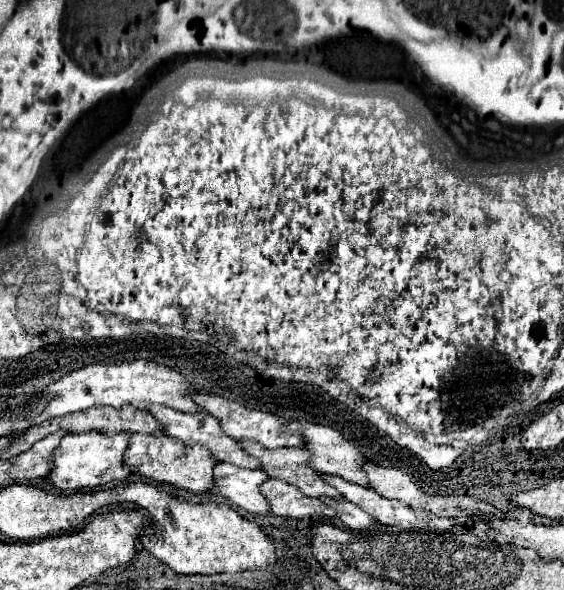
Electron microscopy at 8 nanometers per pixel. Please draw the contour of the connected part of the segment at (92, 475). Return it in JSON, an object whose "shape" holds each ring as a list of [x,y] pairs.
{"shape":[[[87,431],[87,433],[71,433],[63,437],[59,449],[53,455],[53,471],[49,479],[63,491],[75,489],[93,489],[97,485],[105,485],[111,481],[125,481],[131,475],[131,469],[123,463],[123,453],[129,445],[133,433],[121,431],[117,435],[105,435],[101,431]]]}

